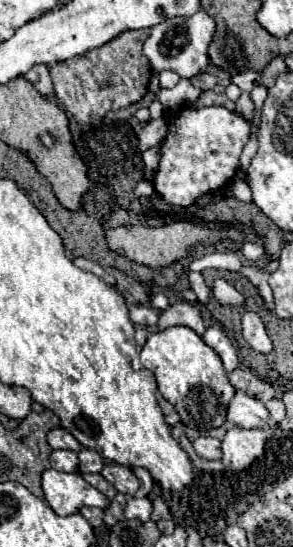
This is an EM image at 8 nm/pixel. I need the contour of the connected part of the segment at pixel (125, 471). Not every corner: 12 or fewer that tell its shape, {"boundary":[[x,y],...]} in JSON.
{"boundary":[[106,464],[102,476],[122,494],[134,496],[140,480],[132,468]]}

